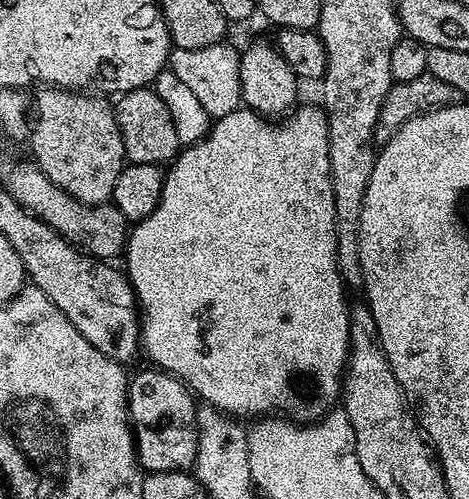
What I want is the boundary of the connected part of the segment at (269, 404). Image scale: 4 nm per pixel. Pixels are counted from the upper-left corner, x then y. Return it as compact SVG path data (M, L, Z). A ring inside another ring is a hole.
M302 103L294 107L280 122L274 122L272 119L260 116L253 109L239 107L231 114L216 117L212 121L209 132L201 139L198 144L191 144L182 147L178 151L175 159L168 165L165 172L165 181L161 197L157 203L157 208L147 214L147 218L136 221L128 233L125 250L123 253L123 271L129 278L129 284L133 288L133 293L137 295L139 305L139 319L141 321L141 342L140 347L143 352L150 356L152 363L162 372L168 372L169 375L177 377L182 384L186 385L194 397L200 398L204 403L211 404L225 412L228 416L234 418L245 418L241 416L253 416L252 418L265 418L270 414L280 414L284 419L298 424L312 424L322 420L324 416L329 415L338 407L339 401L343 396L343 381L345 379L345 369L349 362L349 313L351 311L350 301L345 301L346 285L341 278L341 272L337 268L337 235L335 234L335 194L333 193L333 183L331 182L331 158L329 157L329 123L325 117L324 107L313 104Z

